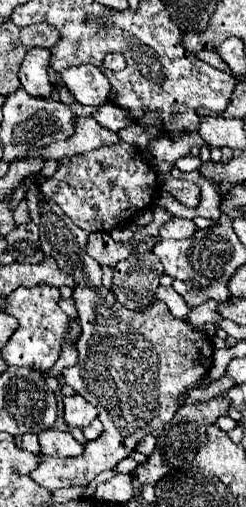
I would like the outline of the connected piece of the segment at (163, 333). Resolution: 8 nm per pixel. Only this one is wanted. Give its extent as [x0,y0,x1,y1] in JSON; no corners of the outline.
[26,183,222,489]

